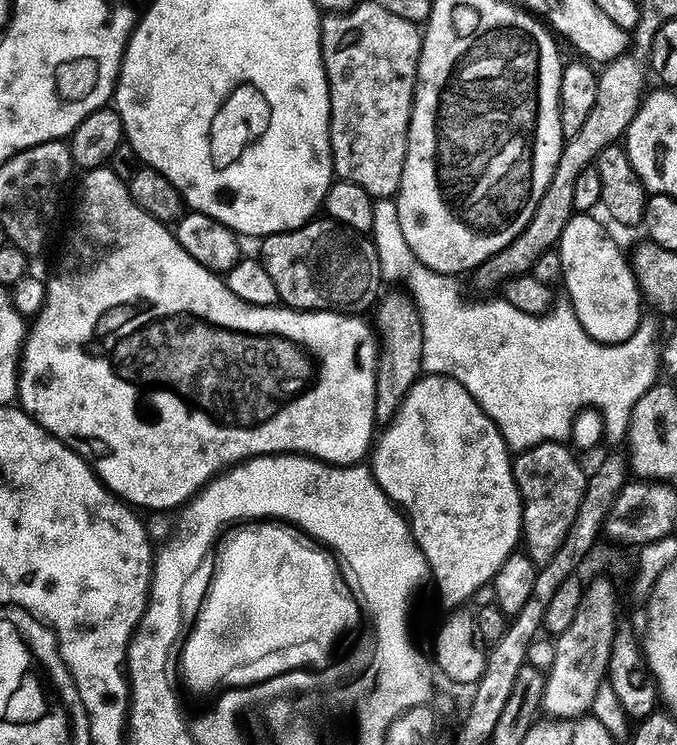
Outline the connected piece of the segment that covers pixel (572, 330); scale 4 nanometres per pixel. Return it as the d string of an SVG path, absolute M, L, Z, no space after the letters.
M380 198L375 201L374 222L372 223L370 239L376 248L378 262L380 263L380 274L385 281L398 279L402 268L408 268L404 272L408 278L409 289L407 288L407 291L420 312L420 321L422 322L423 371L433 376L453 376L455 380L462 382L462 386L466 386L466 390L478 402L481 410L494 422L494 426L498 426L502 438L508 443L508 447L513 453L519 454L525 448L533 448L539 444L545 444L548 440L557 442L567 441L572 435L574 418L584 408L595 408L600 413L604 423L604 440L607 443L612 443L612 446L620 446L625 443L632 407L636 405L638 398L642 398L642 394L646 394L646 390L650 390L652 385L657 383L658 380L658 376L656 376L656 372L658 373L658 336L656 340L656 324L654 321L648 320L648 318L641 319L638 330L634 330L634 334L623 337L619 342L601 342L597 337L586 334L586 330L578 322L574 308L571 308L568 304L557 303L555 307L545 312L542 316L522 314L522 310L518 310L518 306L510 306L510 302L503 298L497 298L497 300L492 300L496 298L484 298L481 299L484 300L481 304L467 304L460 294L459 286L456 285L457 277L455 275L430 270L430 266L426 266L416 259L416 255L412 253L406 238L402 234L402 226L398 226L398 210L396 209L396 201L392 198Z

